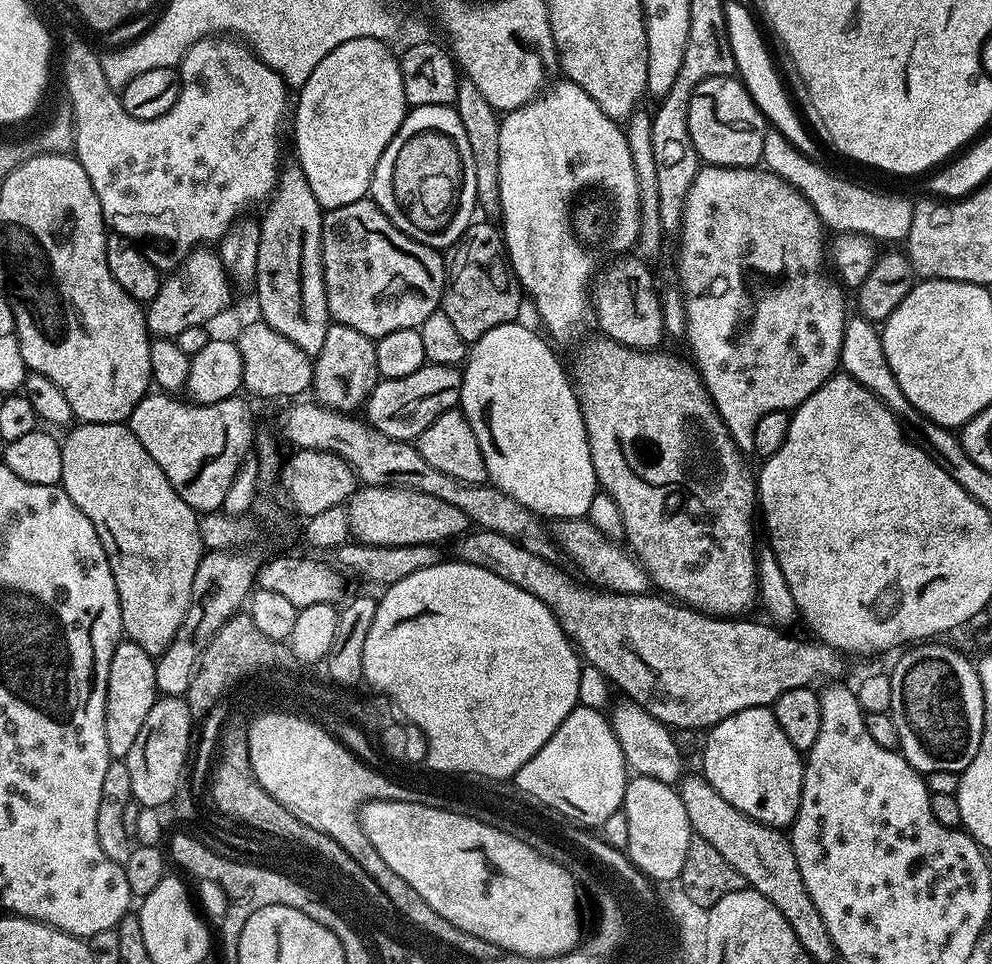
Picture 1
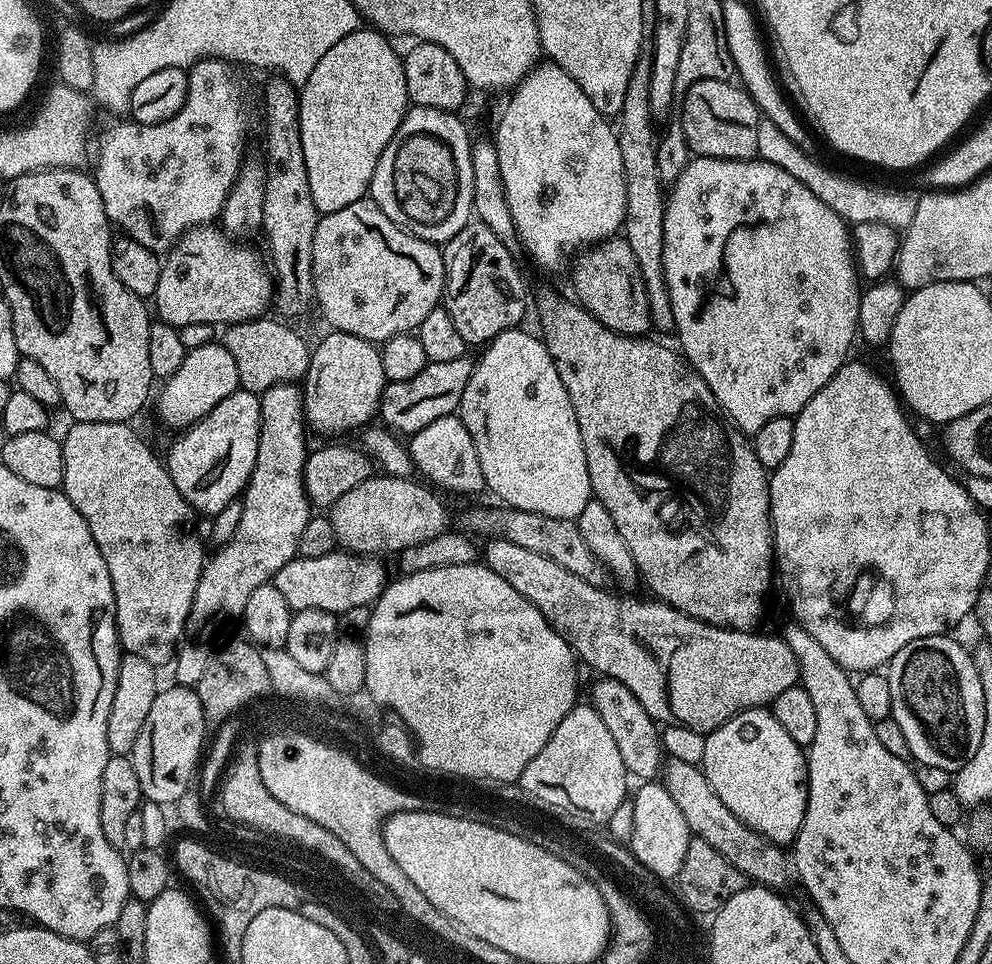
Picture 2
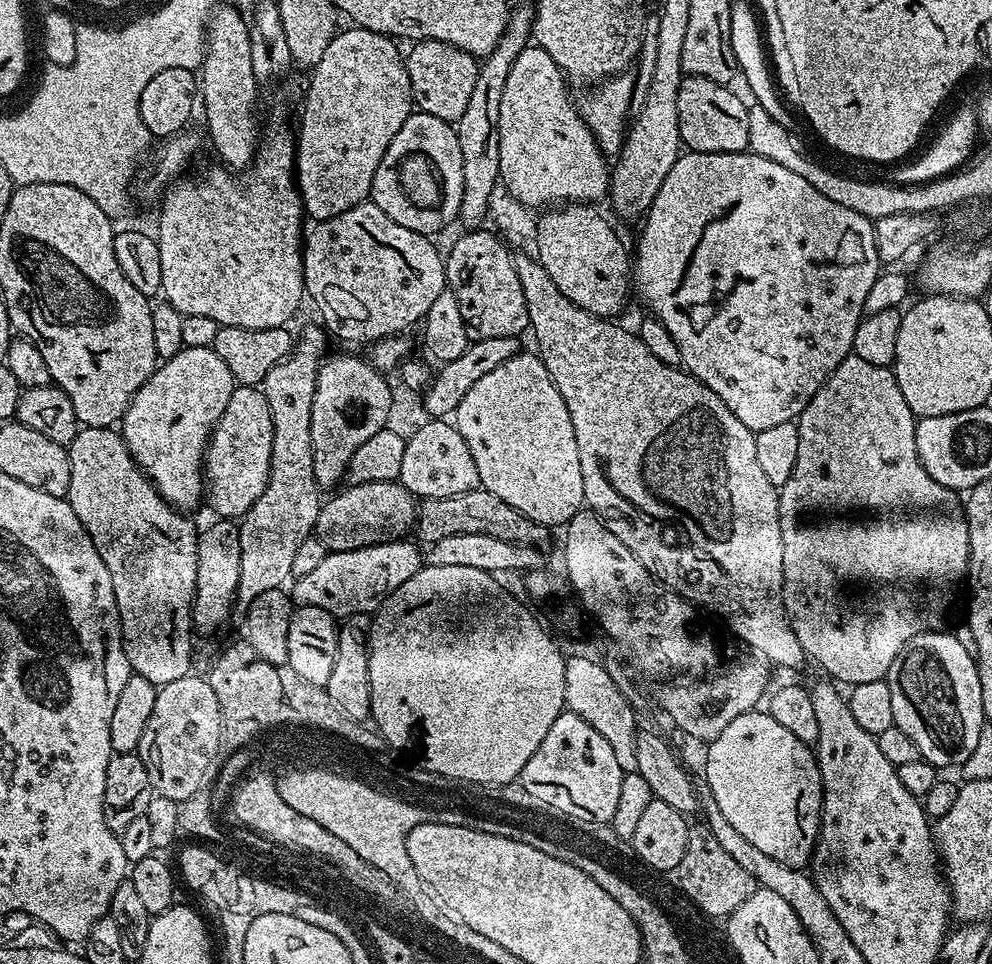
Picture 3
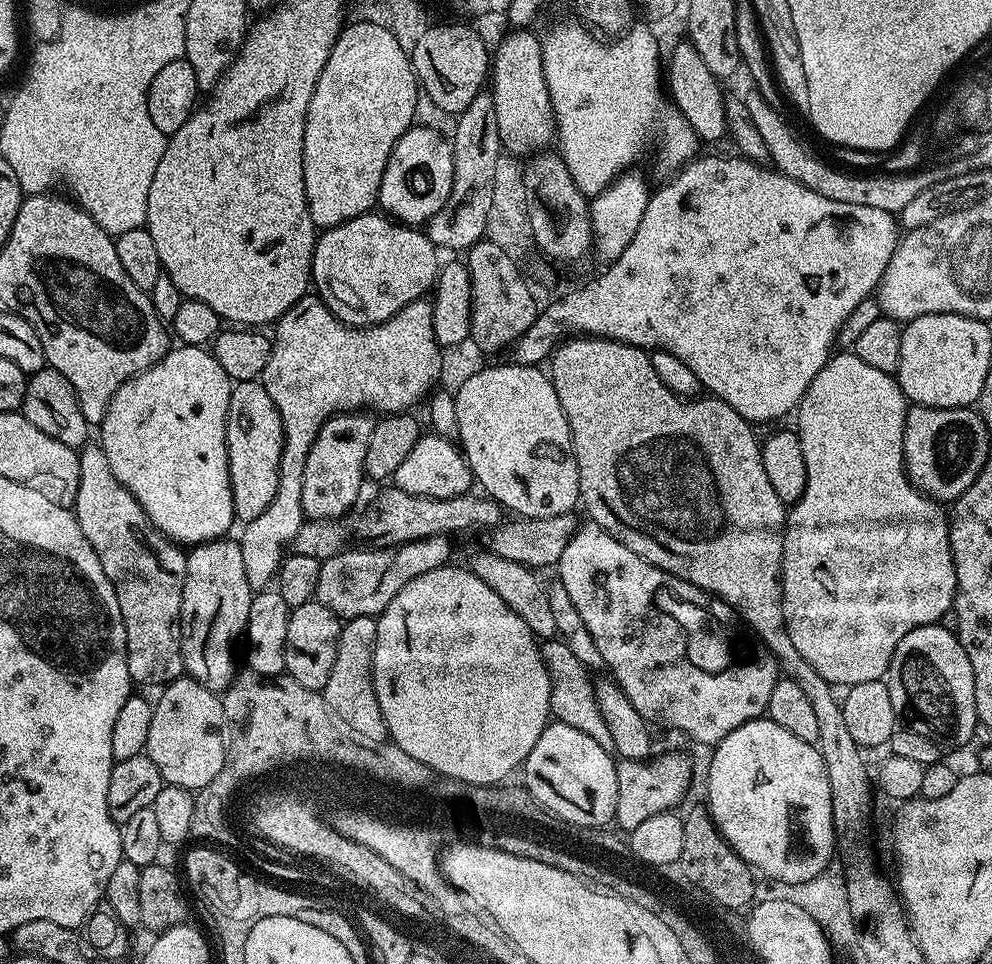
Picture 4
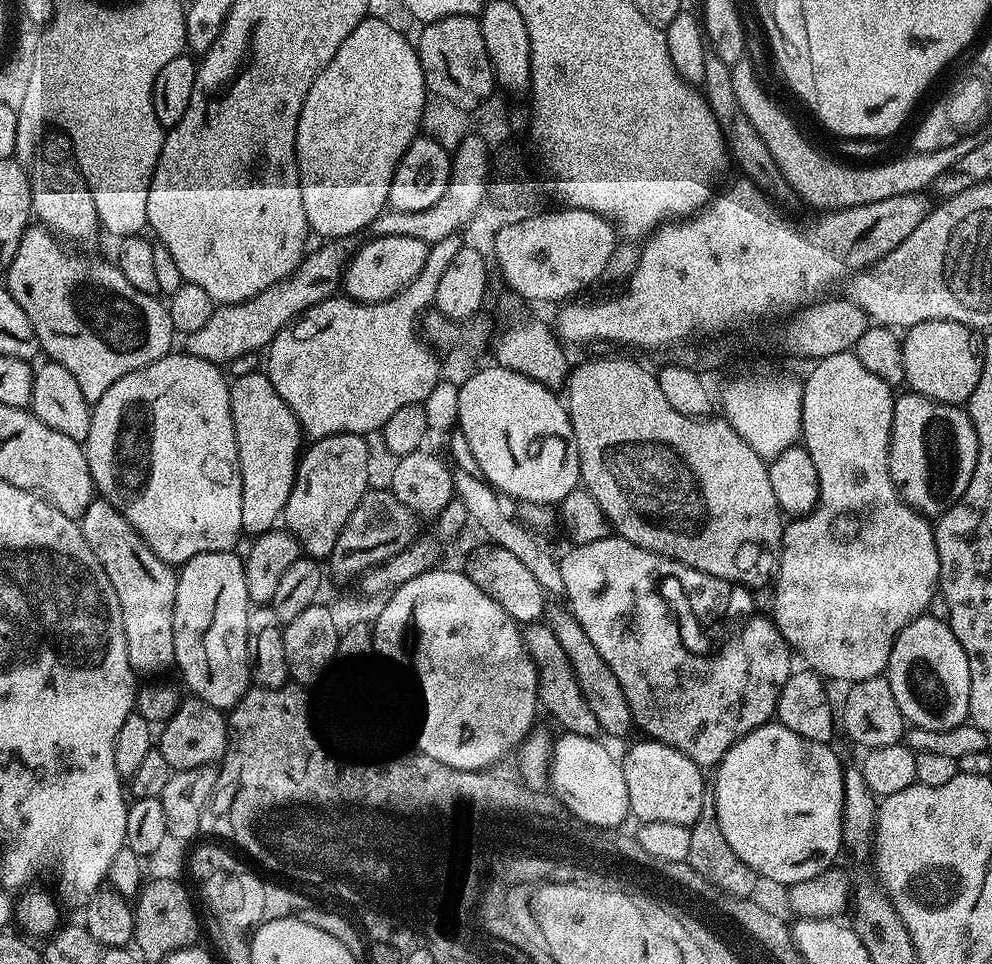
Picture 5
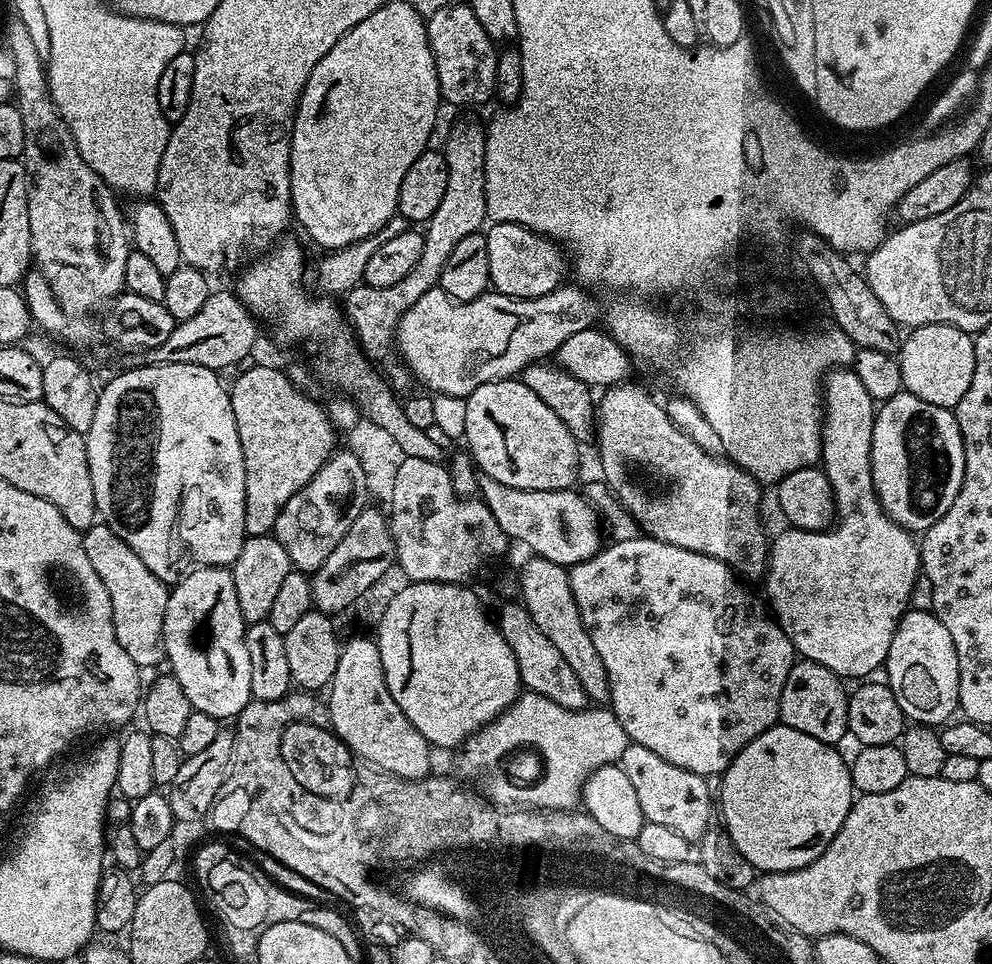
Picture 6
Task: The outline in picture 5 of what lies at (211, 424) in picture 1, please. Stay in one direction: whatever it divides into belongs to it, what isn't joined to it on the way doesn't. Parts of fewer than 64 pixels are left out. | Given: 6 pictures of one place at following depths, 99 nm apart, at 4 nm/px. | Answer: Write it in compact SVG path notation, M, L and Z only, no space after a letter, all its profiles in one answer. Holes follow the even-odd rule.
M263 371L235 377L228 393L240 459L242 526L248 534L271 532L277 527L278 517L283 513L296 481L296 465L302 455L300 423Z

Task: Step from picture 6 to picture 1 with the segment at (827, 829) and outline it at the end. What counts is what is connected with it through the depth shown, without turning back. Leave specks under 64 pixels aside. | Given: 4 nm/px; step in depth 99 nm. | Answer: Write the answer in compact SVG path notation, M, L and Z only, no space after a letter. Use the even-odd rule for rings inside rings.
M771 707L742 710L722 722L718 722L707 733L708 741L704 744L704 769L702 775L730 806L742 810L750 818L772 828L787 829L795 820L800 805L800 795L804 785L804 760L801 749L795 748L782 734L778 718Z

